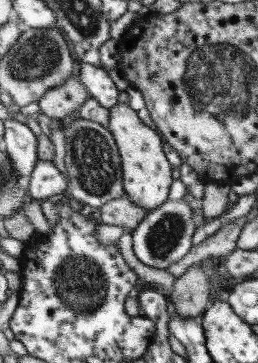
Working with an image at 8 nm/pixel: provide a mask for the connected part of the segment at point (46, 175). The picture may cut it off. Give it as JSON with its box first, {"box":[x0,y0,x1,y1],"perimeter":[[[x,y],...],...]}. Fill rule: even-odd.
{"box":[27,159,69,201],"perimeter":[[[41,159],[37,161],[27,182],[30,198],[39,201],[65,192],[68,190],[68,184],[69,177],[63,174],[54,160]]]}

